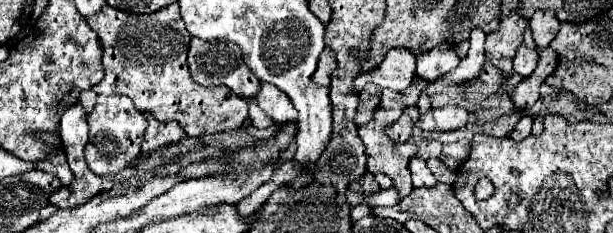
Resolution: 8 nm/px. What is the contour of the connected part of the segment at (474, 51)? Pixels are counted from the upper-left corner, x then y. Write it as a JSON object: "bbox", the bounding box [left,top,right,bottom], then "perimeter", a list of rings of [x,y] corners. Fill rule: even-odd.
{"bbox":[425,26,486,97],"perimeter":[[[474,26],[470,34],[470,47],[467,56],[461,60],[457,68],[439,77],[433,85],[428,85],[425,93],[432,97],[441,94],[444,88],[451,83],[477,78],[485,62],[485,40],[486,34]]]}

